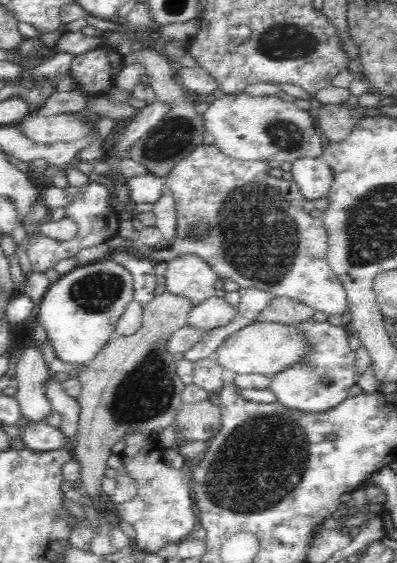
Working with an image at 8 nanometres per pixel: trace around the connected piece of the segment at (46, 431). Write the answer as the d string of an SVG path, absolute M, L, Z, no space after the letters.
M40 421L33 426L22 428L22 440L33 451L46 452L72 448L74 440L68 440L58 427Z

